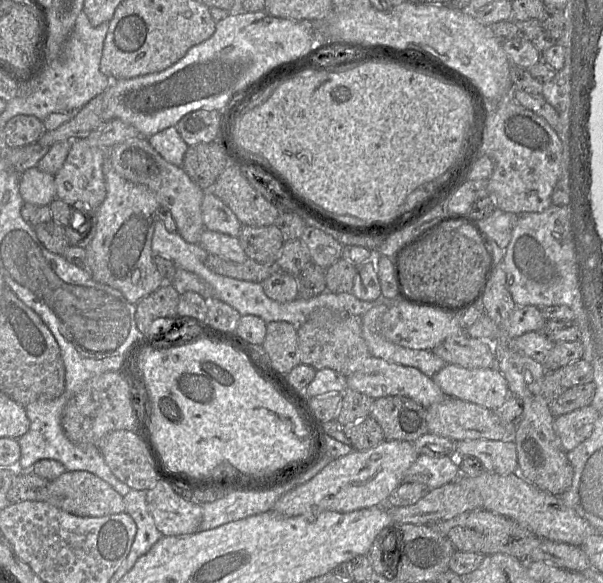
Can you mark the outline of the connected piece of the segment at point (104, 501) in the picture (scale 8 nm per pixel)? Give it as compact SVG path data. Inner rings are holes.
M65 471L53 481L48 481L45 502L79 517L102 517L125 512L123 496L108 483L85 471Z

